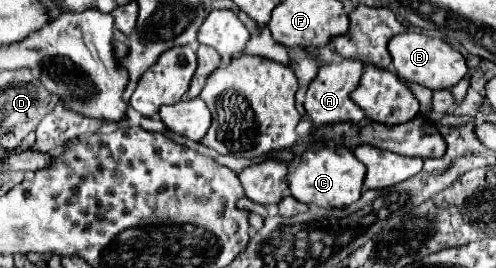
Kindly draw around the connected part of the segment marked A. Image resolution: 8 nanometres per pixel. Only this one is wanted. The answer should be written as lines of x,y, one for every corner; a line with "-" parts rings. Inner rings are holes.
342,59
340,63
320,65
318,75
310,83
308,93
306,93
306,101
304,101
304,109
306,109
308,117
312,119
314,127
320,127
326,123
340,123
340,121
350,121
350,123
364,121
362,109
356,103
352,103
352,99
350,99
350,93
358,87
358,81
362,75
362,65
364,63
350,61
350,59

